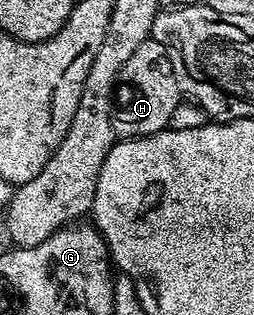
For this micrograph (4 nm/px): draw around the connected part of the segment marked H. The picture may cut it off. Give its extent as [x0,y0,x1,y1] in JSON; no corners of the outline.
[111,39,181,138]

